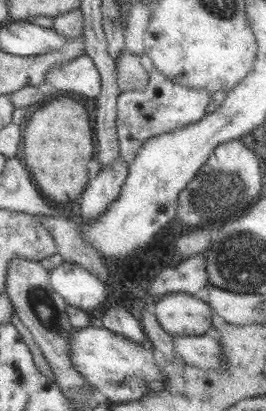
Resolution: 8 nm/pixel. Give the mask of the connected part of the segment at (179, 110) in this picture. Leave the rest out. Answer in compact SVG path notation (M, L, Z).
M154 68L149 75L150 80L145 89L120 92L117 98L115 127L120 143L120 157L127 166L135 160L139 150L150 137L193 125L206 116L206 110L213 102L211 94L204 89L177 85L157 68Z

